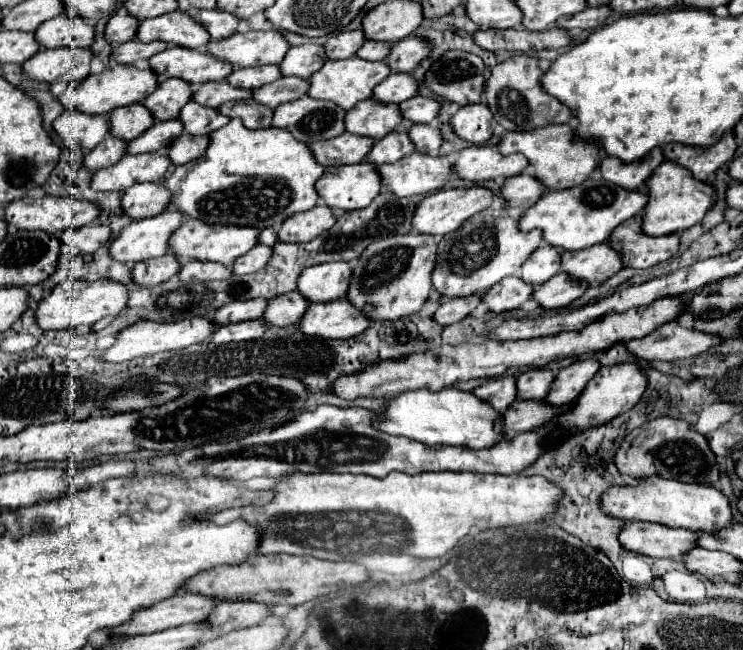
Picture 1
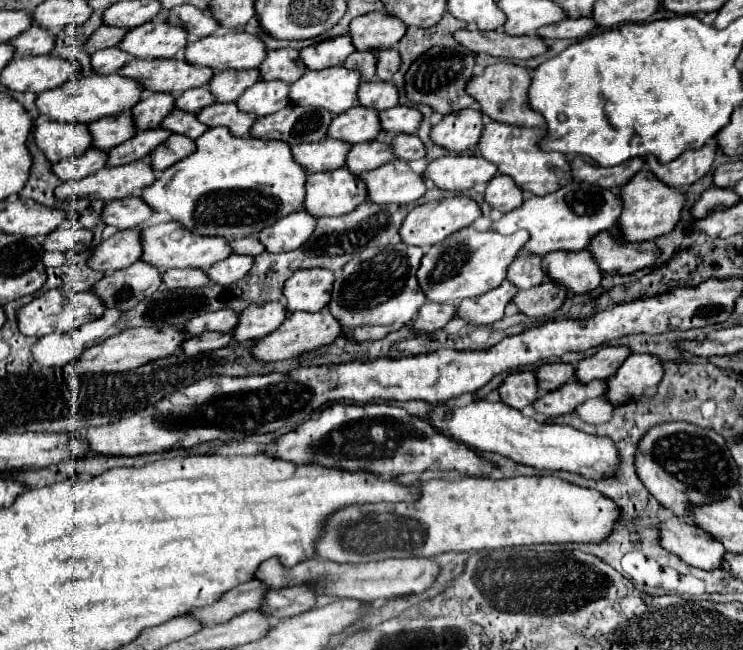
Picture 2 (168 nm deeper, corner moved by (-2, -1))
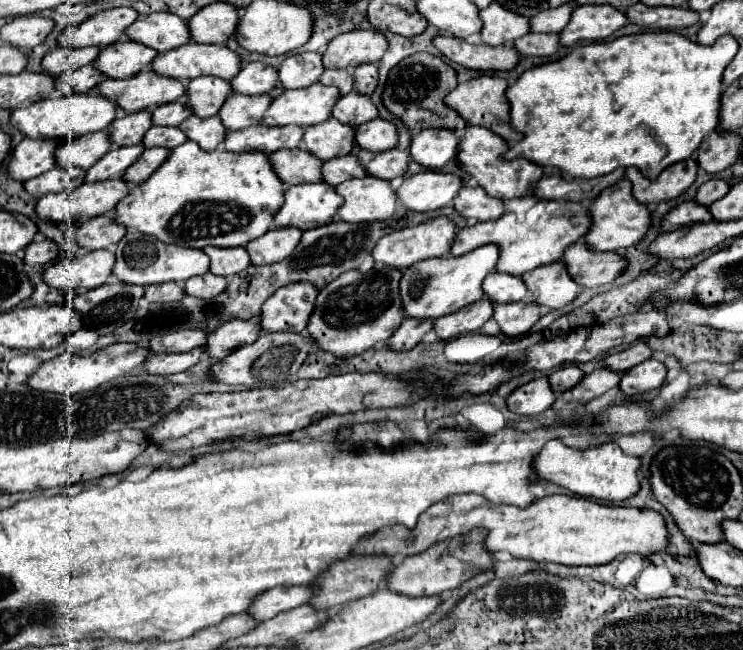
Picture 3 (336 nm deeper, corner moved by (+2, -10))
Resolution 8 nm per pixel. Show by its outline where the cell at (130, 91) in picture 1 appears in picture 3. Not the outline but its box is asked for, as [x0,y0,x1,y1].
[12,93,118,139]

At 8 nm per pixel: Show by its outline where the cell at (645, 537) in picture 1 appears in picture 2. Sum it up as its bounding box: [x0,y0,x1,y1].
[660,516,724,570]

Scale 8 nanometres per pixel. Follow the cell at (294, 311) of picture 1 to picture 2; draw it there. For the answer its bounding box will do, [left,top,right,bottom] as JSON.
[234,302,286,342]

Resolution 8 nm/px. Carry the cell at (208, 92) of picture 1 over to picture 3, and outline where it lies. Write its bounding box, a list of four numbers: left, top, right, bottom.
[152,99,192,127]

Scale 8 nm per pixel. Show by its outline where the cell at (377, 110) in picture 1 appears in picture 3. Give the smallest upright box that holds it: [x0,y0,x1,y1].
[302,119,356,161]

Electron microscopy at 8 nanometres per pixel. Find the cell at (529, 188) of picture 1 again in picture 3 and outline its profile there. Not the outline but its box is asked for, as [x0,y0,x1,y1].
[454,187,506,221]

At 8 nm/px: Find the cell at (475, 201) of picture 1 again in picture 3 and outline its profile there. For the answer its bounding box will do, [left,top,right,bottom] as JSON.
[374,217,456,269]

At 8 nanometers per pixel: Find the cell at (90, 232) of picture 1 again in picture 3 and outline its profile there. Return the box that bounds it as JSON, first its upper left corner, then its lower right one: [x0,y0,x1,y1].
[24,239,60,265]

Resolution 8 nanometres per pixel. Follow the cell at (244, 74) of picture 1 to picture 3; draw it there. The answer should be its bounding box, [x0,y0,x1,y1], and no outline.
[188,77,232,117]

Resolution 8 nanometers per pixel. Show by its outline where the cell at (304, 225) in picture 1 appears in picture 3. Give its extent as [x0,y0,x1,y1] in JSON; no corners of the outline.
[246,227,302,265]

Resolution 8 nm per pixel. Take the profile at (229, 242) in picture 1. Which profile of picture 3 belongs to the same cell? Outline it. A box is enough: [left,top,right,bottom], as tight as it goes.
[114,229,210,285]

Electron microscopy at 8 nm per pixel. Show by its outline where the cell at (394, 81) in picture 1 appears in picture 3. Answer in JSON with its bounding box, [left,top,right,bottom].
[332,91,378,125]

